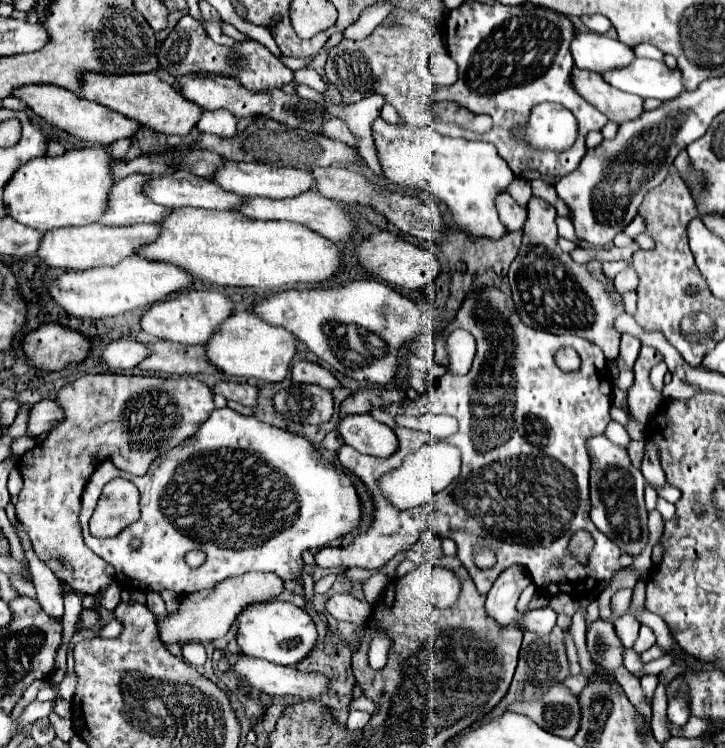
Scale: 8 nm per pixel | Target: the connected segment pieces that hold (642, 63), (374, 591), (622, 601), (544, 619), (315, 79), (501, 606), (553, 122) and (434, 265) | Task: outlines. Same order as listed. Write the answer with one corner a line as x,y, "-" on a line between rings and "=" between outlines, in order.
635,58
633,64
619,72
605,72
603,78
629,94
637,94
641,98
659,98
659,100
673,100
685,88
681,82
681,70
671,70
665,62
=
373,574
373,576
363,584
363,596
365,596
365,600
367,600
371,606
375,606
377,600
383,596
387,584
389,584
389,578
387,578
387,576
383,576
383,574
=
621,588
621,590
617,590
617,592
611,596
611,606
613,606
613,610
619,610
619,612
627,610
627,608
629,608
629,600
631,600
631,594
633,594
631,588
=
539,608
539,610
529,610
521,620
519,628
523,632
537,632
537,634
549,634
555,626
557,614
551,608
=
303,68
303,70
297,70
295,72
295,80
301,82
301,84
307,84
311,88
315,88
317,92
323,92
325,90
325,82
321,80
319,72
315,68
=
519,564
509,566
505,572
499,574
493,588
487,594
485,610
487,614
503,628
513,626
519,620
519,614
515,610
515,604
521,596
521,592
531,584
527,570
=
539,104
531,110
529,124
515,130
533,148
541,150
565,150
577,136
575,116
561,104
=
377,232
373,234
369,240
365,240
359,248
357,248
357,258
361,262
361,266
371,272
377,274
379,278
387,280
393,286
399,288
423,288
427,286
433,278
439,276
441,272
441,264
437,260
437,256
425,248
419,248
411,242
401,240
399,236
391,234
391,232

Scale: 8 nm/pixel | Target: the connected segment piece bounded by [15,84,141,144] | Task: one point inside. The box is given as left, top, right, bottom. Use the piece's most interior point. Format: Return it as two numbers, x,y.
90,121

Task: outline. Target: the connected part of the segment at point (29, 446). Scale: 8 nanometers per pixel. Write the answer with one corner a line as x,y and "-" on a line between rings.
25,434
25,436
19,436
19,438
13,440
13,444
11,444
11,454
13,454
13,456
23,456
25,452
33,450
35,446
37,446
37,440
35,440
33,436

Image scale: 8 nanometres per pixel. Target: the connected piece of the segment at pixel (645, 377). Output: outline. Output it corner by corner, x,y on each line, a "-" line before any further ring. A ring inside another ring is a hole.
643,346
639,352
639,358
635,362
635,382
629,388
629,406
635,418
643,424
647,424
661,410
662,394
658,394
650,384
650,370
663,362
663,356
659,350
651,346

